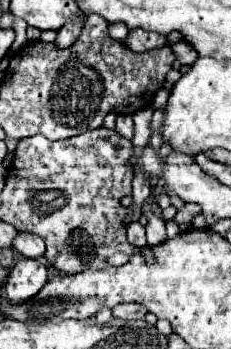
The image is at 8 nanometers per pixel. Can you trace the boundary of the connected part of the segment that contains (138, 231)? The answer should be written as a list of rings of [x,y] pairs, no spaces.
[[[134,222],[134,224],[128,226],[128,242],[132,246],[136,246],[136,248],[146,246],[146,230],[144,230],[144,226],[140,222]]]

